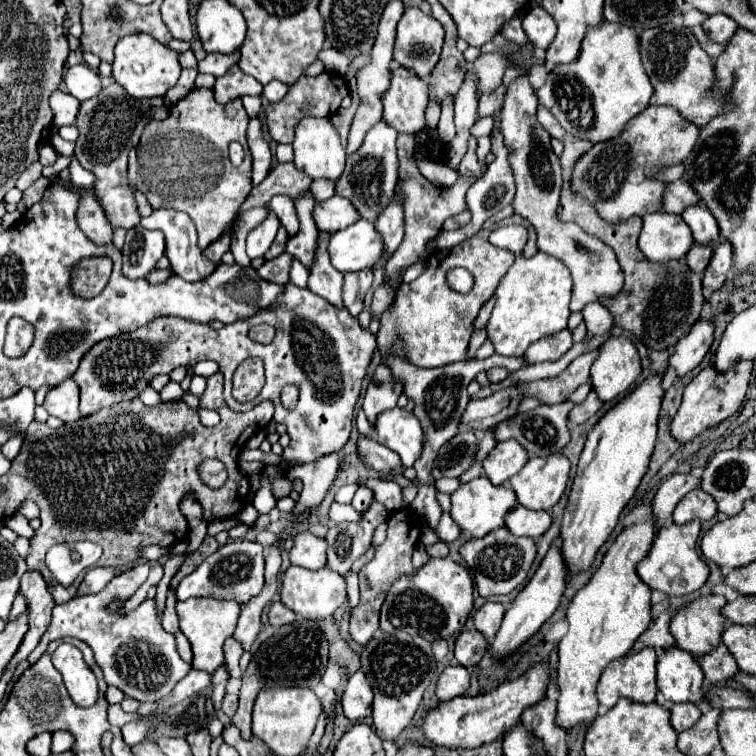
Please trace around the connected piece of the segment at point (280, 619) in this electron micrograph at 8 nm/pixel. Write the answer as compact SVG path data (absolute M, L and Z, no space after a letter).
M274 602L270 606L270 612L268 612L268 620L274 628L278 626L284 626L284 624L292 624L294 622L294 612L290 608L286 608L282 602Z

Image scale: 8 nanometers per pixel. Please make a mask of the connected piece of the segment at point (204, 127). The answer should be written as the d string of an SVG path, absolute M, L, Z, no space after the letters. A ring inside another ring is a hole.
M194 88L188 96L184 96L170 108L170 114L166 120L162 120L162 122L152 120L146 124L146 128L142 132L136 154L140 160L140 174L144 176L146 186L148 186L148 190L144 194L154 210L172 208L172 210L186 212L198 230L198 246L208 246L218 236L222 236L222 232L236 218L240 204L246 200L246 196L252 190L252 158L248 152L248 144L246 144L248 122L250 122L250 118L240 100L232 100L228 104L218 104L214 100L212 90ZM232 140L236 140L244 146L244 162L240 166L232 166L232 162L228 158L228 144Z

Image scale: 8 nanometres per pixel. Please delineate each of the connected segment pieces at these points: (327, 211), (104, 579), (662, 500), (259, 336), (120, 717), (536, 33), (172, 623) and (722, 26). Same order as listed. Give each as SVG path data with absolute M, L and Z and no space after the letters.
M332 196L324 202L318 202L314 206L314 222L318 226L320 232L338 232L340 228L346 228L354 222L360 220L360 216L356 216L356 210L352 208L350 200L342 198L342 196Z
M92 568L92 570L86 572L82 584L78 586L76 596L86 596L86 594L100 592L112 578L114 578L114 568Z
M672 474L656 492L654 500L652 500L652 516L656 518L656 526L662 528L670 516L672 510L676 508L678 500L682 496L686 496L686 492L694 490L698 486L698 478L690 476L690 474Z
M258 324L258 326L252 326L248 336L255 342L260 344L270 344L274 340L274 328L268 326L268 324Z
M114 704L114 706L110 706L110 710L108 710L108 720L110 720L110 724L114 724L114 726L124 726L124 724L136 722L136 720L140 720L140 718L142 718L140 714L124 714L122 708L120 708L120 704Z
M532 8L522 18L522 28L524 28L528 40L536 48L542 48L542 50L546 50L556 36L556 22L544 8Z
M170 590L168 592L168 600L166 600L166 608L162 612L162 626L170 634L178 632L178 616L176 616L174 604L176 604L176 596L174 596L174 590Z
M718 12L716 16L708 16L706 22L702 24L702 28L704 28L704 32L706 32L714 42L726 44L726 42L732 38L732 34L736 32L738 24L736 24L730 16Z

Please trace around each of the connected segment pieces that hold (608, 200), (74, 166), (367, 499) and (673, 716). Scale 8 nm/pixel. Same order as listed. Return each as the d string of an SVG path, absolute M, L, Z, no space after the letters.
M648 106L640 116L634 116L616 138L594 144L576 160L570 190L572 194L586 198L608 224L662 212L668 182L662 182L656 176L674 164L682 164L696 146L698 136L700 130L694 124L688 124L674 108Z
M72 158L72 164L68 166L68 170L70 170L70 178L72 178L74 184L78 184L78 186L94 186L96 176L90 174L88 170L84 170L74 158Z
M360 486L358 492L354 494L354 500L352 500L352 506L358 510L358 512L366 512L368 510L368 504L374 502L374 494L370 488L366 486Z
M690 702L674 704L670 708L670 722L672 722L672 726L674 726L676 732L688 730L692 724L696 724L696 720L700 716L702 716L702 710L696 704L690 704Z

